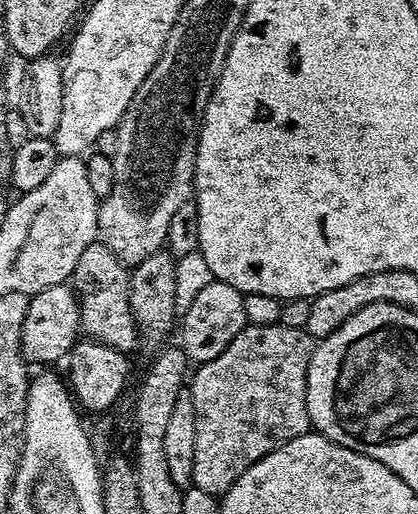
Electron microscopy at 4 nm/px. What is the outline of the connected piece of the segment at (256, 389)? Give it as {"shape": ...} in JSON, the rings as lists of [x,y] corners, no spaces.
{"shape":[[[282,323],[248,325],[220,357],[193,368],[188,379],[196,409],[193,486],[221,497],[253,463],[311,430],[306,378],[315,342],[305,329],[288,329]]]}

